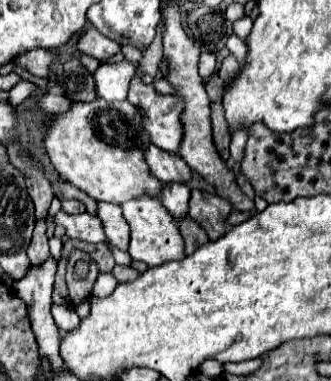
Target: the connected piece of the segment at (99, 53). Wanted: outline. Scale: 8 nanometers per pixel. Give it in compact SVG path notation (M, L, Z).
M89 28L81 34L79 42L77 42L77 50L83 54L89 54L97 60L105 60L113 54L117 54L121 50L121 46L117 46L115 42L111 42L107 36L103 36L97 28Z

